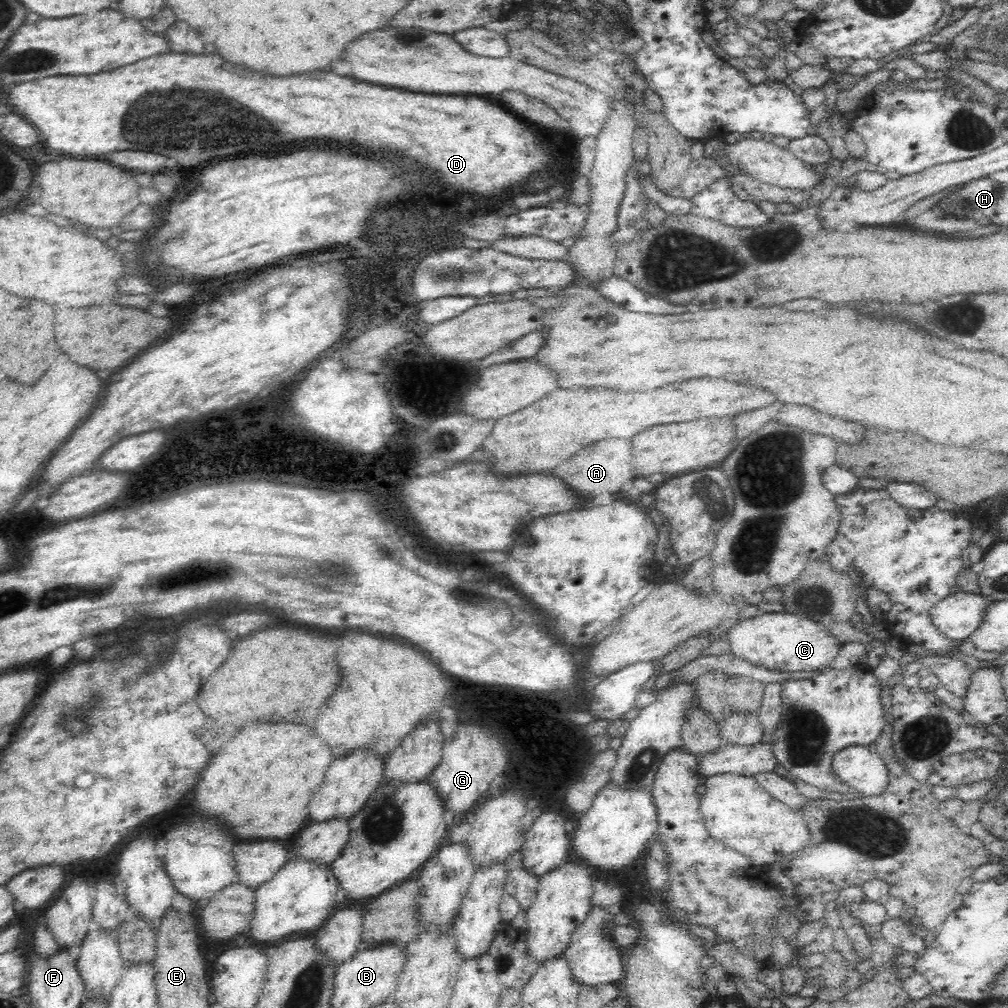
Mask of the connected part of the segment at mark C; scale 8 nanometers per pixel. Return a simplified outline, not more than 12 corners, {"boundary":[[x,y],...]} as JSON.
{"boundary":[[788,612],[729,624],[729,654],[798,676],[843,642]]}

